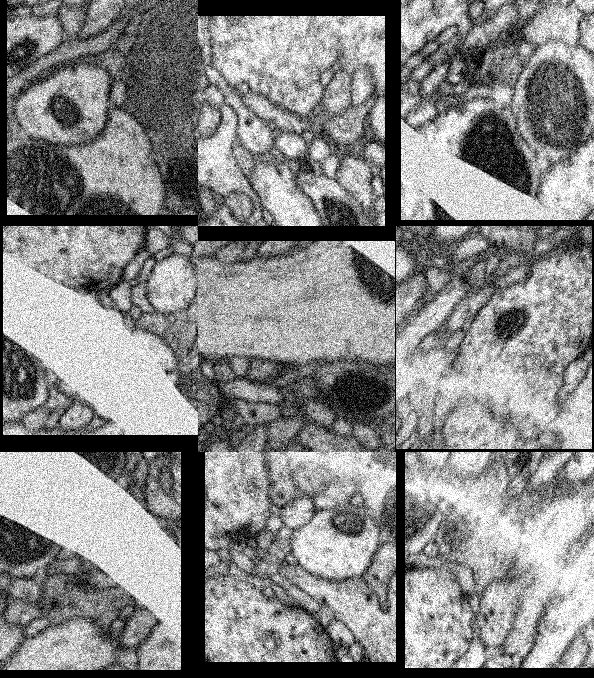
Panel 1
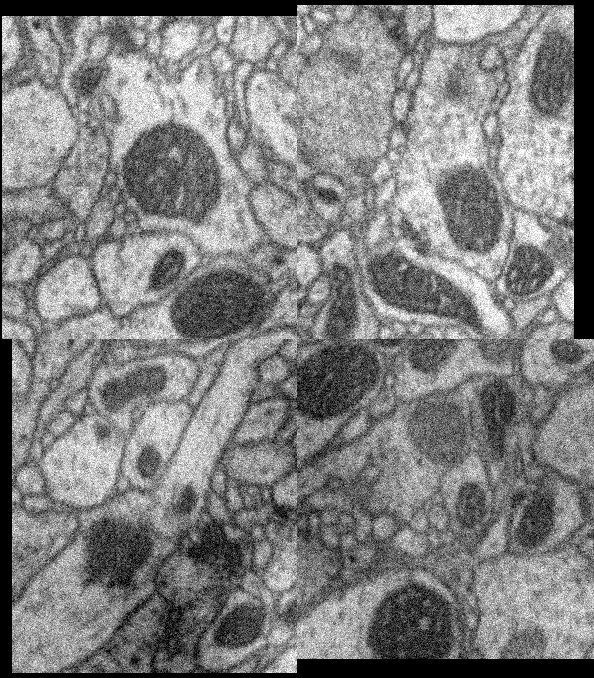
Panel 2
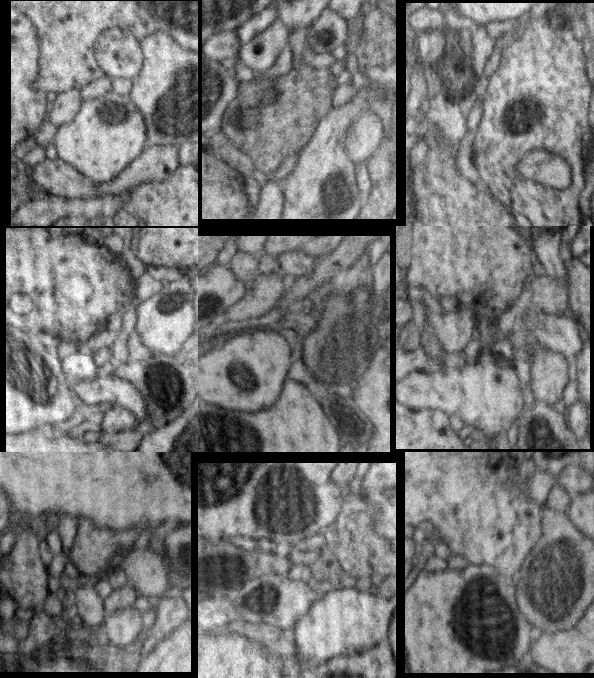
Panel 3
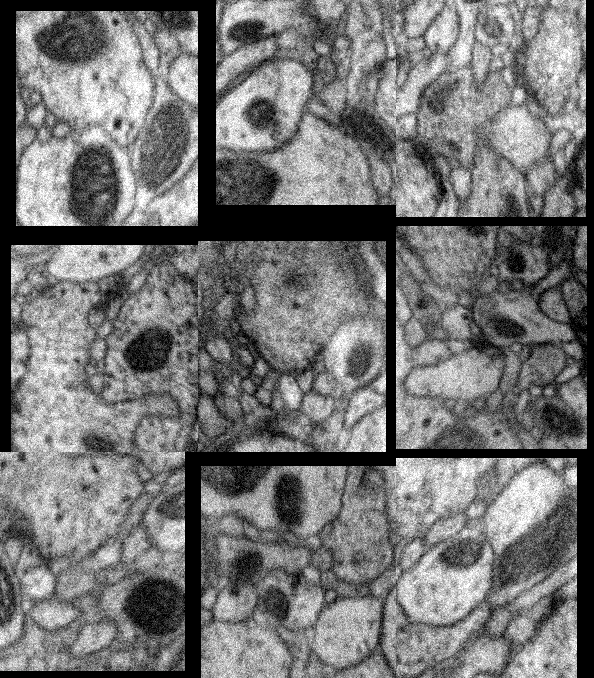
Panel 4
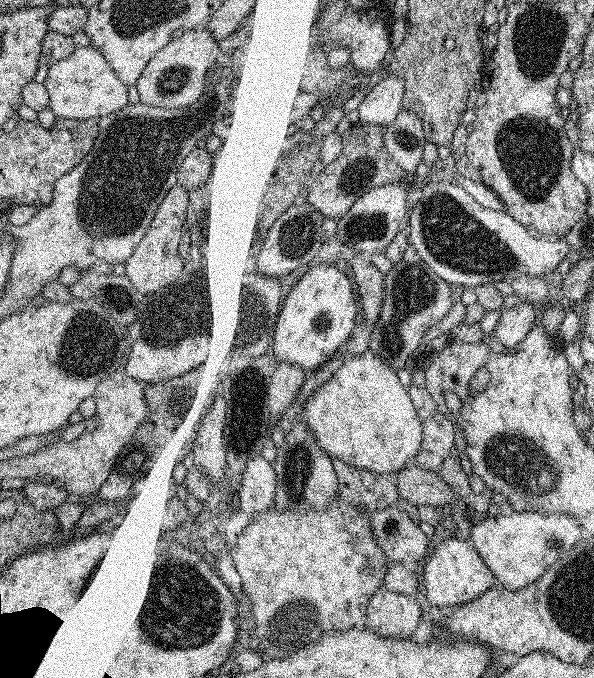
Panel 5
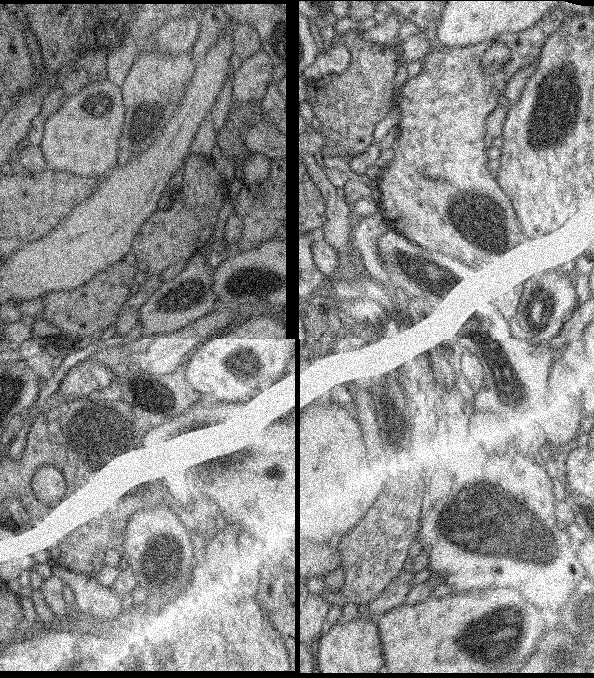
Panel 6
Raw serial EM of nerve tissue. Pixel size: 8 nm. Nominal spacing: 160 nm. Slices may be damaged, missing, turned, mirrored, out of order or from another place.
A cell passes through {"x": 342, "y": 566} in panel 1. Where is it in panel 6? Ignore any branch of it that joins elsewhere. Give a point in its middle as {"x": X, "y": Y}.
{"x": 85, "y": 136}

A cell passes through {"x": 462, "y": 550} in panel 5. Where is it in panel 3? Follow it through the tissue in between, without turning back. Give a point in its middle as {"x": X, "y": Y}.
{"x": 347, "y": 620}

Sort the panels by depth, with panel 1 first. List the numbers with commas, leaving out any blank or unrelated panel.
1, 3, 4, 6, 2, 5

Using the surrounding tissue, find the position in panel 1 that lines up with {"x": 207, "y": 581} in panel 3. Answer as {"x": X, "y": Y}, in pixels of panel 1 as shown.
{"x": 371, "y": 392}

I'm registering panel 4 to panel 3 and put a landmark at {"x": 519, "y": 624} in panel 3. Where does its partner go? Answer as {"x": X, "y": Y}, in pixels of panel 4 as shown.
{"x": 125, "y": 200}

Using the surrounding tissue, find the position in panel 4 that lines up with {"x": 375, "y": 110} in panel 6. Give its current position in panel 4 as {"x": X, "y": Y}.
{"x": 561, "y": 71}

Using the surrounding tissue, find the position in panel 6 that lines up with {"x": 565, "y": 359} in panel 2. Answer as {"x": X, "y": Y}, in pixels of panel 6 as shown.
{"x": 251, "y": 373}

